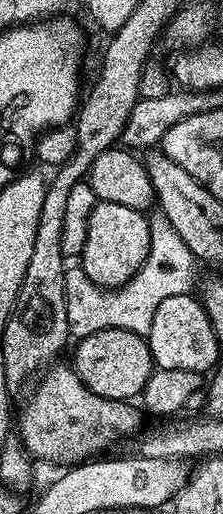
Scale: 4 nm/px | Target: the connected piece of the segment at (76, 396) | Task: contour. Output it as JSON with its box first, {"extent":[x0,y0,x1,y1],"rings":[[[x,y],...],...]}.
{"extent":[16,362,143,466],"rings":[[[62,362],[55,363],[33,388],[34,393],[27,398],[22,413],[19,416],[17,413],[16,435],[35,461],[47,460],[50,464],[66,466],[80,464],[110,450],[105,448],[112,447],[117,440],[139,431],[143,413],[137,407],[134,409],[133,403],[92,394],[92,390],[80,382],[73,367],[66,365],[65,368]]]}

